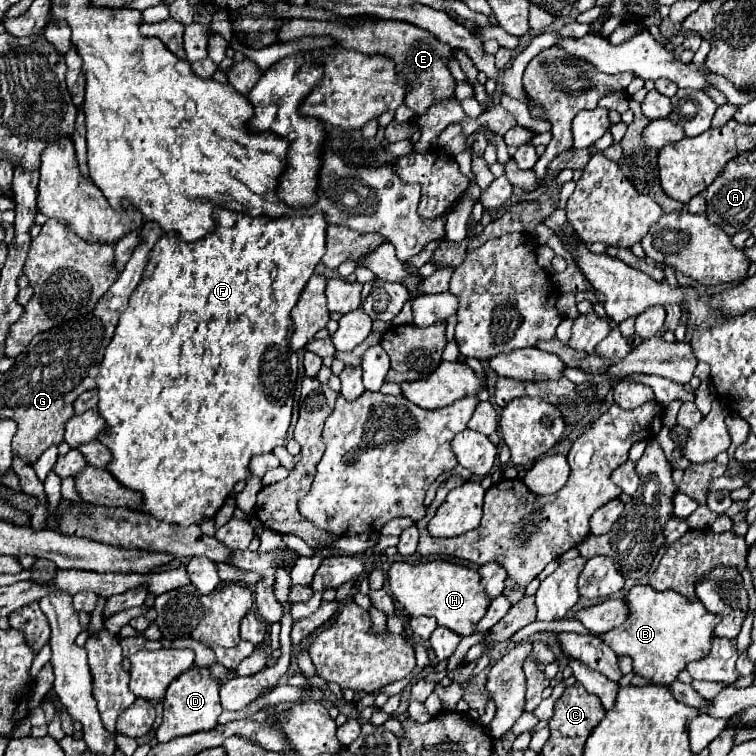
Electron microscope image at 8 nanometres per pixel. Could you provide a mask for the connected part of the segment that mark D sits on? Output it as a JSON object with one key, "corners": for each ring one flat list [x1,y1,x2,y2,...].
{"corners":[[189,668,187,672,175,678,165,694,163,702,163,722,155,730,155,738,159,742,169,742,177,736,189,736,201,730,213,730,217,726,217,718,223,712,219,702,219,682,211,676,207,668]]}

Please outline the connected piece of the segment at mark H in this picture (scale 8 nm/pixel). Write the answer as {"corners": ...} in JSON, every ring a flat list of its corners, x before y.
{"corners":[[431,560,423,564,395,562,389,568,389,590,409,616,435,616,439,626,449,628,459,636,471,636,475,632,477,622,483,618,491,602,487,600,477,570,447,560]]}

